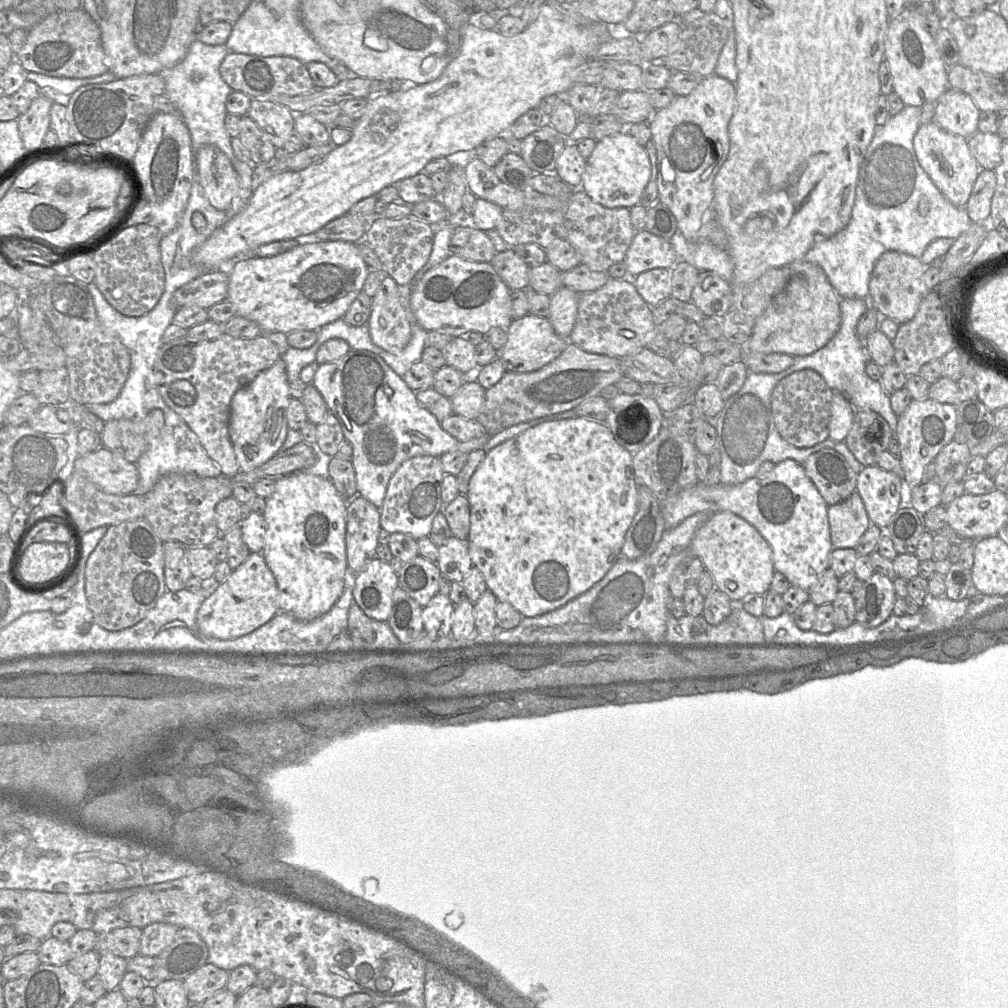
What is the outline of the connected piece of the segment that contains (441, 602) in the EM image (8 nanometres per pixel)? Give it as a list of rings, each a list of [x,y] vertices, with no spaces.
[[[437,593],[423,607],[424,629],[432,640],[439,640],[452,633],[455,605],[448,595]]]

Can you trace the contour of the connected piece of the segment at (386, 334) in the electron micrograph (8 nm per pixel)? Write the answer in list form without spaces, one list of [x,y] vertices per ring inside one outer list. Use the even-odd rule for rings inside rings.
[[[386,276],[371,301],[367,324],[372,342],[388,352],[400,352],[411,338],[411,322],[400,302],[399,285]]]

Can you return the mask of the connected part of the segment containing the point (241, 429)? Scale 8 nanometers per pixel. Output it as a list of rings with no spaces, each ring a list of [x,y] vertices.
[[[282,358],[236,391],[230,404],[229,436],[240,471],[249,472],[280,452],[289,430],[287,409],[290,400],[286,364]]]

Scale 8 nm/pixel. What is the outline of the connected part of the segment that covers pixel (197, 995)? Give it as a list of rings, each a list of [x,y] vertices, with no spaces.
[[[206,963],[184,981],[190,1004],[202,1004],[217,992],[226,988],[230,973],[211,963]]]

